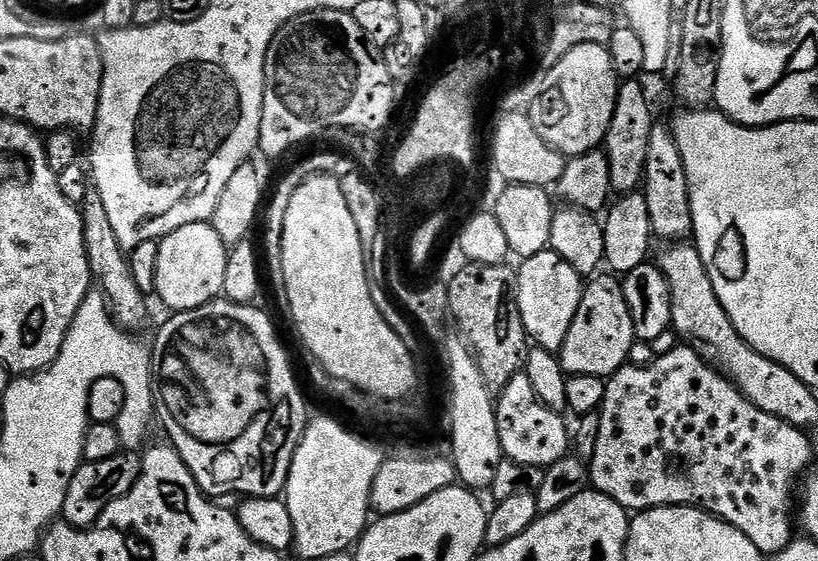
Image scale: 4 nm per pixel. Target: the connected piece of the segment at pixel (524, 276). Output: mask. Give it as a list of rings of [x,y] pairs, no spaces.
[[[551,250],[529,256],[521,264],[524,265],[519,265],[516,274],[516,305],[522,326],[535,347],[559,353],[566,334],[570,334],[570,322],[574,322],[574,314],[578,314],[585,281],[566,258]]]

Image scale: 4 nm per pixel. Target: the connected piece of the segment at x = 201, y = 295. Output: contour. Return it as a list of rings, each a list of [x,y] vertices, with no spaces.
[[[211,223],[191,224],[174,230],[160,241],[155,295],[173,313],[189,312],[211,304],[223,293],[223,282],[230,253],[229,245],[218,238]]]

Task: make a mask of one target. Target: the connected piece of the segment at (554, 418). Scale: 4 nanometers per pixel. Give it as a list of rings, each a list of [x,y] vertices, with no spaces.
[[[519,372],[495,397],[496,421],[498,422],[498,438],[502,442],[502,450],[507,459],[525,464],[549,468],[570,452],[570,428],[564,425],[564,416],[550,410],[534,394],[534,386],[530,386],[530,378]]]

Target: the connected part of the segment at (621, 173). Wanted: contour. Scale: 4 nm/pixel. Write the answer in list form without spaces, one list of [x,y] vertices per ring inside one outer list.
[[[628,78],[617,87],[614,118],[610,118],[610,130],[602,145],[610,162],[610,182],[616,194],[635,193],[644,183],[646,150],[650,146],[654,117],[652,104],[640,82],[639,79]]]

